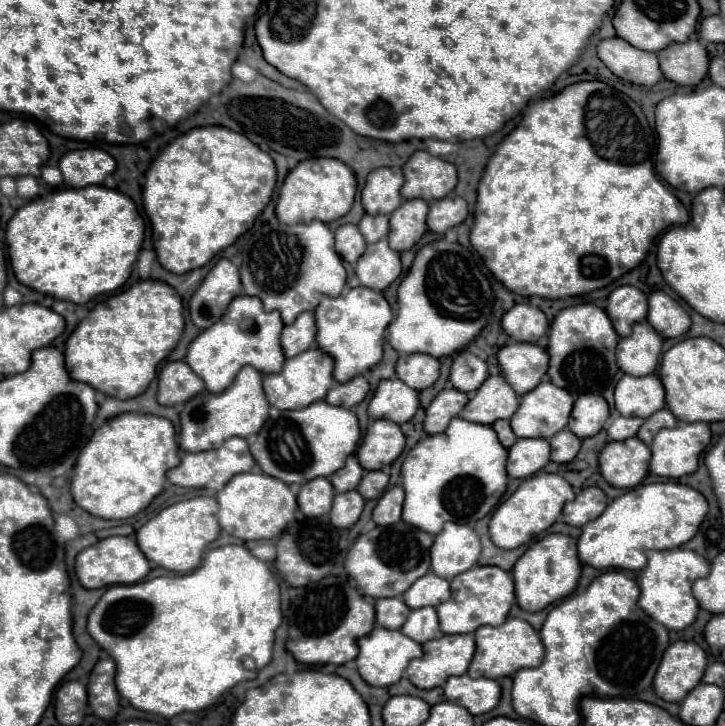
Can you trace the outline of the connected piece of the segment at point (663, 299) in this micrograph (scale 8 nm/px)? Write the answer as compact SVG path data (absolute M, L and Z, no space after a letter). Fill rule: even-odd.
M660 290L648 298L648 322L662 338L678 338L690 328L690 316L686 310Z

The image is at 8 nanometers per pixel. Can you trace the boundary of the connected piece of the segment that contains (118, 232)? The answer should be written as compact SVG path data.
M106 186L64 188L34 198L12 216L4 238L18 282L74 304L118 290L132 272L142 240L144 220L136 204Z

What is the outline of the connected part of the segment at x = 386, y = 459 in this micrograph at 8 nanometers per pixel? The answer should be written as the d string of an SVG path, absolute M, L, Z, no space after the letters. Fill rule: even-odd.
M374 420L366 430L356 458L364 470L382 470L402 454L404 444L406 438L398 424L388 420Z

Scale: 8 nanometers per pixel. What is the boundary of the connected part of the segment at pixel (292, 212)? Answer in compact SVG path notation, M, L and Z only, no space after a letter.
M310 158L288 172L276 202L276 216L282 224L298 224L312 220L332 222L342 218L350 210L354 194L356 178L344 162L336 158Z

